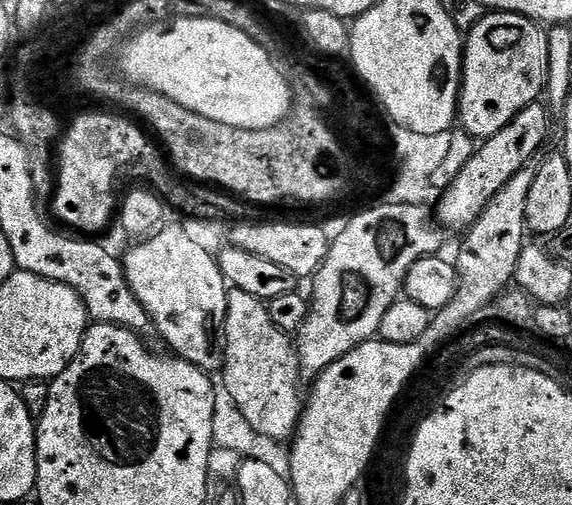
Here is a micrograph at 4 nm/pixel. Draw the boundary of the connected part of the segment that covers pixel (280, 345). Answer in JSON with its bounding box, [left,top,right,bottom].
[223,289,303,443]

